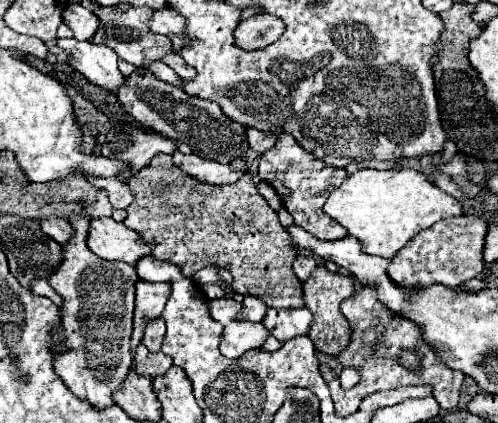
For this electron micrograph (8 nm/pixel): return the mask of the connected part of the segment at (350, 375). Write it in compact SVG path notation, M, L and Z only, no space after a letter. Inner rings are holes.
M345 368L341 372L339 379L343 389L350 389L359 382L360 375L353 368ZM345 382L350 382L350 384L345 384Z

